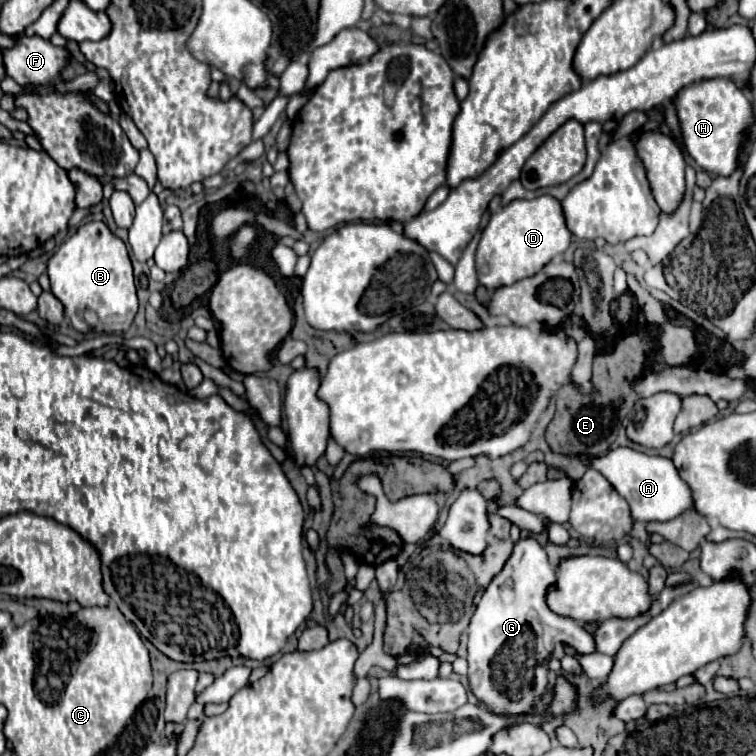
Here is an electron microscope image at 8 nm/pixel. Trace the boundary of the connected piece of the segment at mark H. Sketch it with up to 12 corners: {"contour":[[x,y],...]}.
{"contour":[[730,78],[684,86],[672,102],[684,148],[732,174],[754,122]]}

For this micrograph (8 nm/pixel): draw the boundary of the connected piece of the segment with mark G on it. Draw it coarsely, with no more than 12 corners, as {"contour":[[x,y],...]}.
{"contour":[[520,538],[470,622],[472,694],[538,708],[556,642],[594,654],[544,602],[546,550]]}

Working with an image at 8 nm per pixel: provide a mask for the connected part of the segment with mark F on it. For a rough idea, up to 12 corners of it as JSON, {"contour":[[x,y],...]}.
{"contour":[[40,36],[2,48],[6,74],[24,86],[60,76],[70,54]]}

